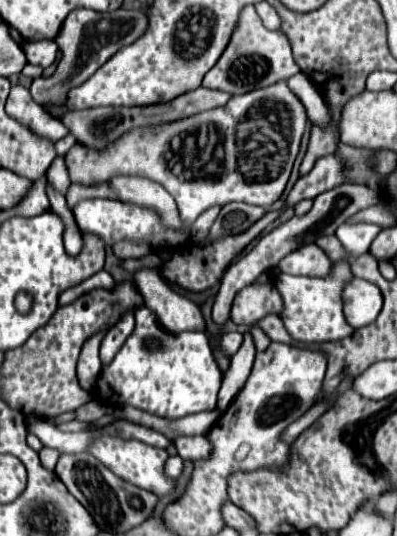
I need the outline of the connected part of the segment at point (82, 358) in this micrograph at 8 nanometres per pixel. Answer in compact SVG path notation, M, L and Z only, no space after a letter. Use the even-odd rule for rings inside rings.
M99 330L99 332L93 334L91 338L87 338L87 342L83 344L83 350L81 350L79 354L77 378L80 386L87 391L95 387L95 378L97 378L99 368L101 368L99 344L101 344L105 332L107 332L107 330Z

